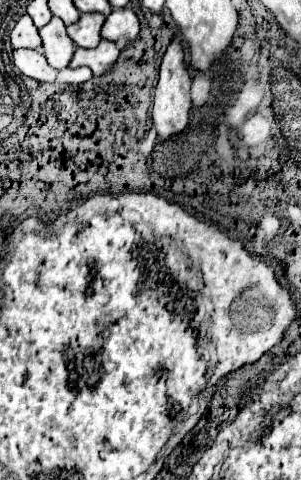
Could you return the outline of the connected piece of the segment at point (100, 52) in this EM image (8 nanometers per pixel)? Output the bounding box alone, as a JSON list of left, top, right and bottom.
[69,40,119,76]

